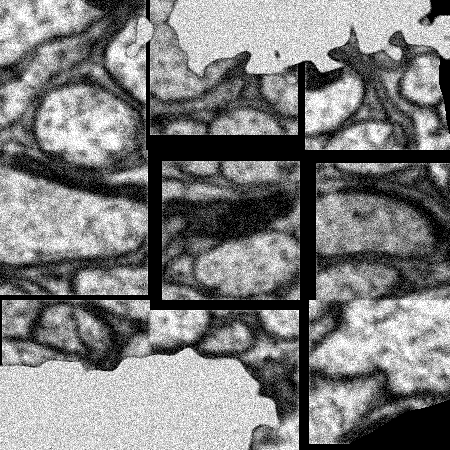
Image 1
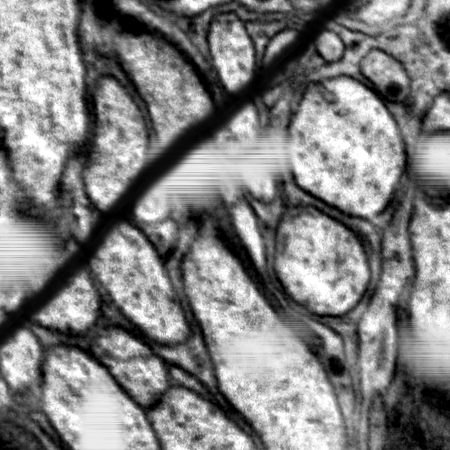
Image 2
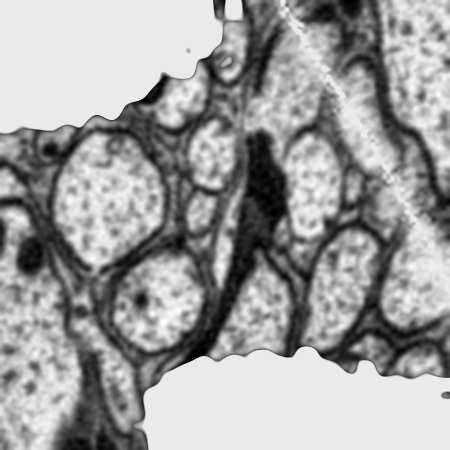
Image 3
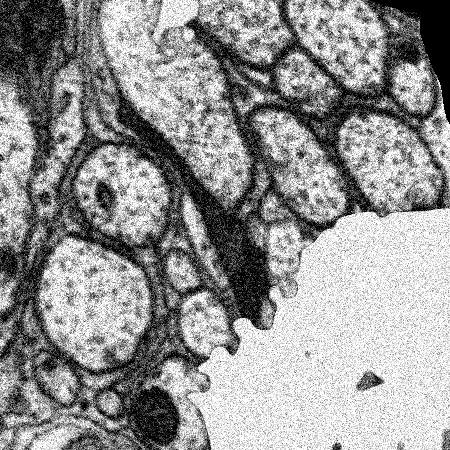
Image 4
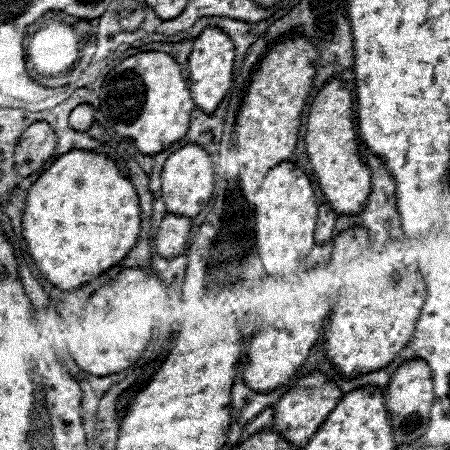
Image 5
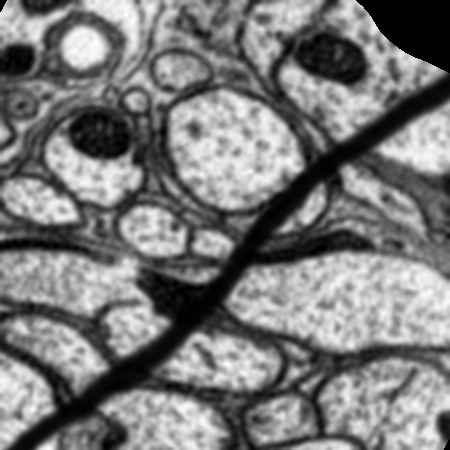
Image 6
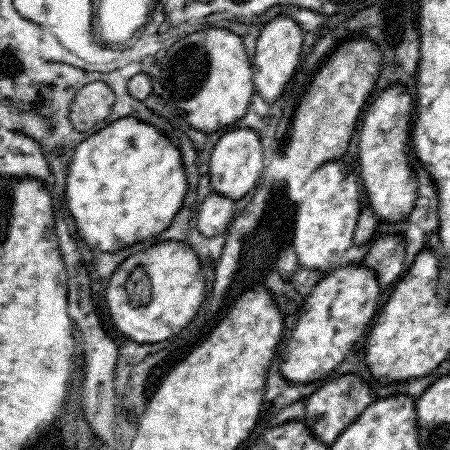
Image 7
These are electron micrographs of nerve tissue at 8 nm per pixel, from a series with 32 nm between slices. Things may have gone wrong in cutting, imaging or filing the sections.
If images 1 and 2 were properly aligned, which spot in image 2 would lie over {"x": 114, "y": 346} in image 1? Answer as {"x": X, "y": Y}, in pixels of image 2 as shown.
{"x": 97, "y": 328}

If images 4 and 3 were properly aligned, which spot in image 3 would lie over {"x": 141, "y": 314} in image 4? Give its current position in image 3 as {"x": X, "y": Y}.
{"x": 151, "y": 180}

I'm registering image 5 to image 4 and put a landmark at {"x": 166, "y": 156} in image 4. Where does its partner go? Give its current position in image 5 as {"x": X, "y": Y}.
{"x": 158, "y": 353}

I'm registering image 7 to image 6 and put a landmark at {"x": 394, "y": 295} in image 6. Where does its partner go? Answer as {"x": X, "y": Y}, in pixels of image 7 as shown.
{"x": 177, "y": 441}

